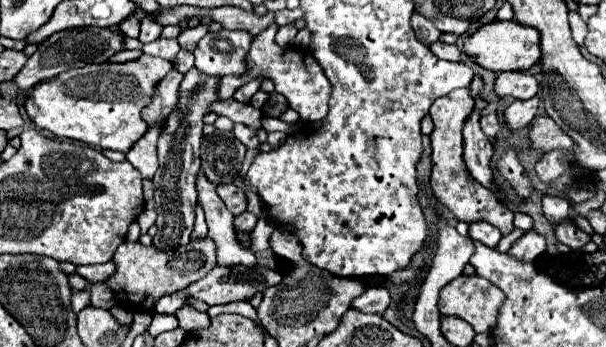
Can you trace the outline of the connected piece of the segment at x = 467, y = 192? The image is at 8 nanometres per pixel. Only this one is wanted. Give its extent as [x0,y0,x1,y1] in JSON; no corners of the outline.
[429,89,513,235]

